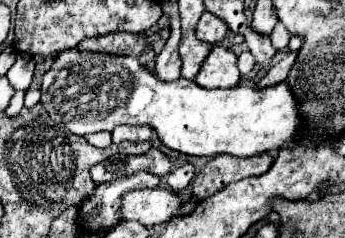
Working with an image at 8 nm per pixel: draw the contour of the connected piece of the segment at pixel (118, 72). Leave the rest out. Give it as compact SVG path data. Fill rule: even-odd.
M67 48L59 52L51 68L43 74L41 84L41 104L53 122L61 122L77 136L87 136L91 132L111 132L119 124L127 126L151 126L161 144L189 154L189 156L255 156L279 148L293 148L301 138L301 118L297 114L297 104L293 94L285 82L279 86L269 86L265 90L253 90L251 86L237 86L233 90L207 90L195 84L195 80L159 80L147 66L139 64L133 56L115 56L115 54L99 54L99 52L81 52L77 48Z

